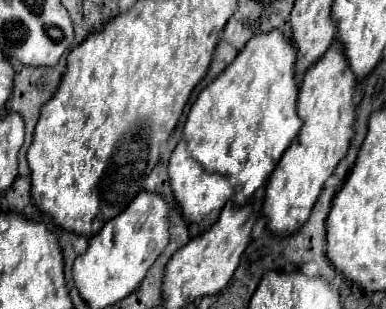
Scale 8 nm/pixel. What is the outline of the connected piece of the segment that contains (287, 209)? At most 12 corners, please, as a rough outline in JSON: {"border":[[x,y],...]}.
{"border":[[338,41],[306,71],[304,125],[262,207],[304,225],[354,137],[356,75]]}

